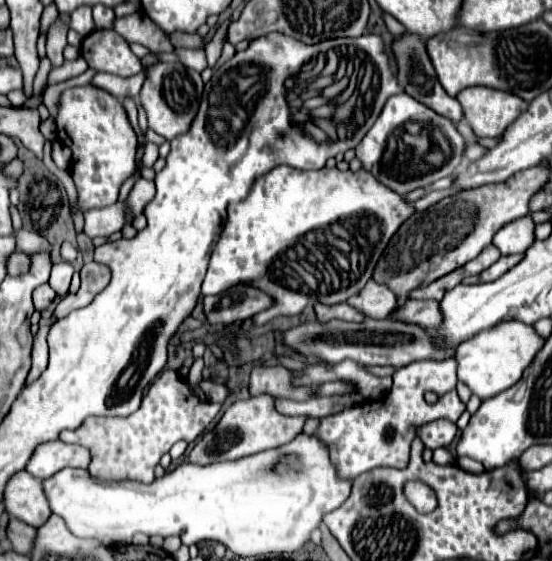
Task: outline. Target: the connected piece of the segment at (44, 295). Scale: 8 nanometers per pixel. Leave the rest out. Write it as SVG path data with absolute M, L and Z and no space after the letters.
M41 284L39 288L35 288L35 292L33 292L33 304L35 304L35 308L41 312L41 310L45 310L51 302L53 302L53 298L55 298L55 290L49 286L49 284Z

